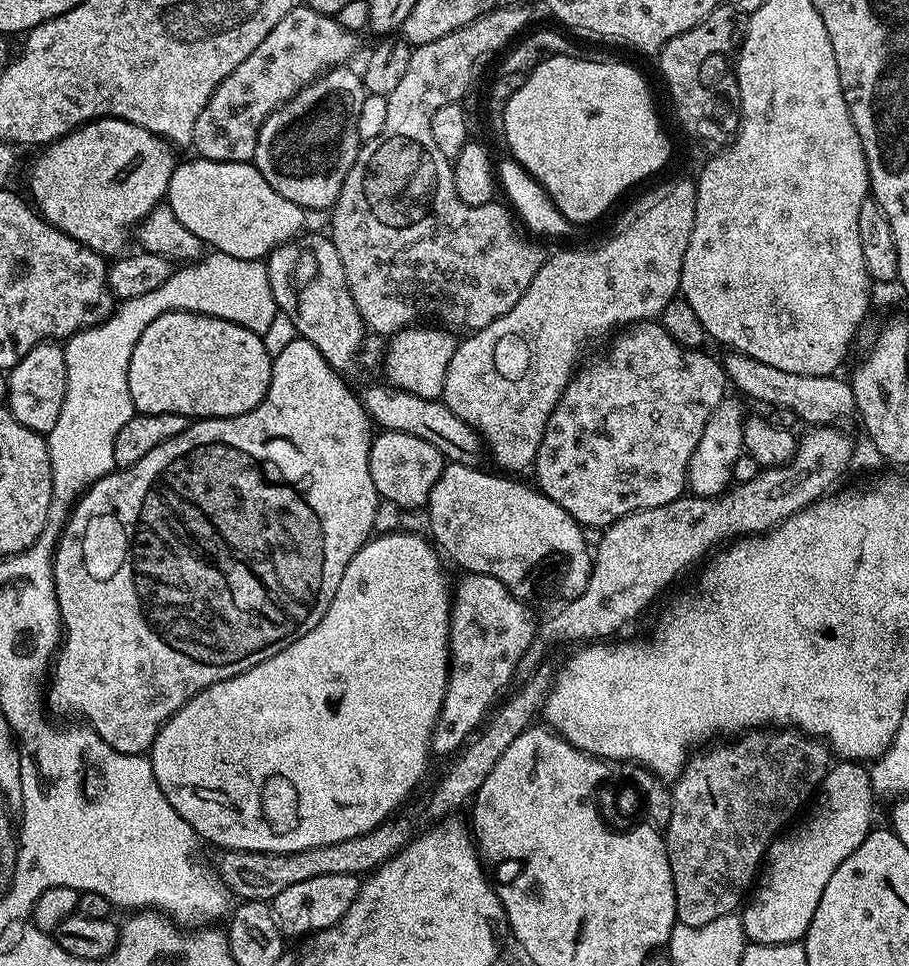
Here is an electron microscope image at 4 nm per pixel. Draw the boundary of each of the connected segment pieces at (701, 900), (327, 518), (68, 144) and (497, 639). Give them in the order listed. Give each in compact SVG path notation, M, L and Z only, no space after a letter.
M753 730L743 738L736 738L731 742L720 742L712 747L704 750L709 750L709 752L704 752L701 756L693 755L688 763L685 764L684 770L680 773L678 779L671 785L674 810L670 814L668 827L663 829L662 832L664 845L670 858L670 874L674 878L676 919L681 924L694 926L695 928L706 926L706 922L714 922L714 918L731 916L745 903L746 897L749 895L750 889L761 871L768 847L772 845L777 836L781 835L801 815L802 809L809 803L813 793L819 789L820 783L824 781L824 775L826 775L830 767L830 759L828 760L828 756L830 757L829 749L821 741L795 730Z
M298 338L294 342L290 342L290 346L286 346L286 350L282 350L282 354L272 357L272 377L270 378L268 393L264 395L262 402L258 402L258 406L254 406L254 410L250 410L246 414L238 414L237 416L214 416L197 419L195 422L189 423L188 428L182 430L182 434L178 434L174 438L170 438L166 442L154 446L154 450L150 450L150 454L146 454L146 458L142 458L139 462L134 462L134 466L114 470L109 476L98 478L98 482L94 482L88 488L84 489L84 493L80 495L79 500L75 501L69 518L64 523L64 532L56 544L56 557L52 559L52 581L56 587L56 597L58 598L58 606L60 607L62 639L54 657L54 663L50 668L50 679L46 684L46 704L51 711L53 708L56 712L73 712L76 715L73 717L83 718L87 721L91 728L114 750L118 750L122 754L139 756L151 749L160 727L187 700L197 696L203 688L214 686L226 678L234 678L238 674L242 674L246 670L250 670L254 666L266 662L266 658L274 658L274 654L286 650L286 646L290 646L295 640L302 638L302 634L306 634L310 630L314 630L314 626L318 626L318 622L326 614L330 602L334 602L334 598L338 594L338 586L342 582L342 574L346 574L346 566L350 566L354 554L358 554L358 550L364 544L368 543L370 537L373 535L374 510L381 501L380 497L376 494L374 478L370 478L370 446L372 445L372 437L374 435L374 421L369 416L367 410L364 409L363 399L357 393L355 396L352 393L351 386L340 376L343 375L337 369L330 366L330 362L322 356L318 350L318 346L314 346L309 340Z
M116 116L92 120L66 134L61 140L54 140L41 147L39 152L40 157L33 162L32 169L28 172L27 195L31 203L46 223L105 258L123 253L128 231L132 227L133 231L167 197L172 171L178 163L177 157L172 157L173 145L167 140L155 136L142 126L134 126L134 122L126 122Z
M469 572L461 577L460 581L455 581L452 593L452 625L448 635L448 689L442 702L440 717L432 731L431 751L435 755L437 752L440 756L449 755L448 757L463 749L469 737L485 723L490 709L497 703L496 695L511 682L512 675L517 675L521 658L538 636L538 620L532 617L533 609L513 596L510 589L498 582L498 578L477 572Z

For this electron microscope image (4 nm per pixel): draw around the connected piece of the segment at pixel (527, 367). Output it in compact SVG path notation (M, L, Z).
M690 179L688 180L668 180L665 184L660 184L657 188L652 188L624 217L620 220L620 233L609 238L605 244L600 244L597 248L576 248L573 252L556 252L547 257L544 265L534 274L534 282L526 286L526 294L514 302L514 310L510 314L502 314L490 326L477 328L471 334L465 335L459 341L454 350L454 358L450 358L450 366L446 366L446 382L444 383L444 395L442 402L453 412L462 418L480 436L483 447L492 455L492 460L497 464L497 469L508 474L520 474L533 467L536 463L538 446L542 442L542 434L546 430L546 422L554 410L554 406L560 401L560 396L566 390L566 386L578 371L581 363L580 355L584 352L587 344L592 344L595 340L603 338L607 332L615 333L633 324L643 324L655 321L666 310L666 306L672 300L677 299L680 291L680 279L682 278L682 258L686 254L686 246L690 246L690 234L694 230L694 214L696 213L696 186Z

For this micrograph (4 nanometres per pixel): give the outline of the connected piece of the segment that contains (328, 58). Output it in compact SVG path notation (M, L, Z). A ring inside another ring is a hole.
M306 6L290 10L290 14L262 38L254 54L216 87L202 114L198 114L191 142L191 147L196 148L195 155L218 162L251 161L258 130L268 115L322 73L347 65L356 52L356 40L357 33L347 32L334 16L318 14L318 10Z

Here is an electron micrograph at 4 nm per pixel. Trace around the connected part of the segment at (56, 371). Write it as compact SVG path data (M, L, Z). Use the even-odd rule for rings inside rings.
M56 342L34 346L10 369L6 379L6 407L14 414L14 418L18 418L22 426L41 434L54 430L58 414L62 414L62 402L66 398L66 358L63 347Z

